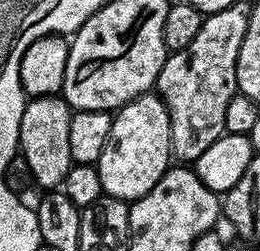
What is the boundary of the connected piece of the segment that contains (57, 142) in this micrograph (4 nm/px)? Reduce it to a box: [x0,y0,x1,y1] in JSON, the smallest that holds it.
[18,94,73,187]

